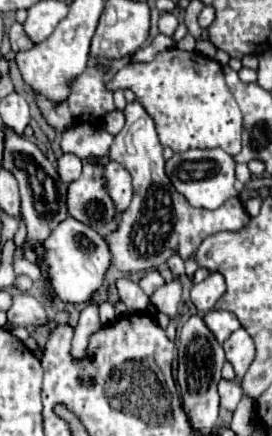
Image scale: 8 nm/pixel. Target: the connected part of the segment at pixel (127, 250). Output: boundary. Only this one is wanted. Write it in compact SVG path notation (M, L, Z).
M138 101L128 103L124 109L126 125L114 137L110 147L110 159L124 165L132 175L134 201L122 213L122 223L118 231L108 237L114 265L124 273L144 273L160 267L168 261L172 253L178 253L182 259L194 257L198 245L214 233L220 231L238 231L248 223L248 213L244 203L238 197L228 199L222 207L208 211L192 207L172 185L164 173L162 145L156 135L152 117L140 107Z

